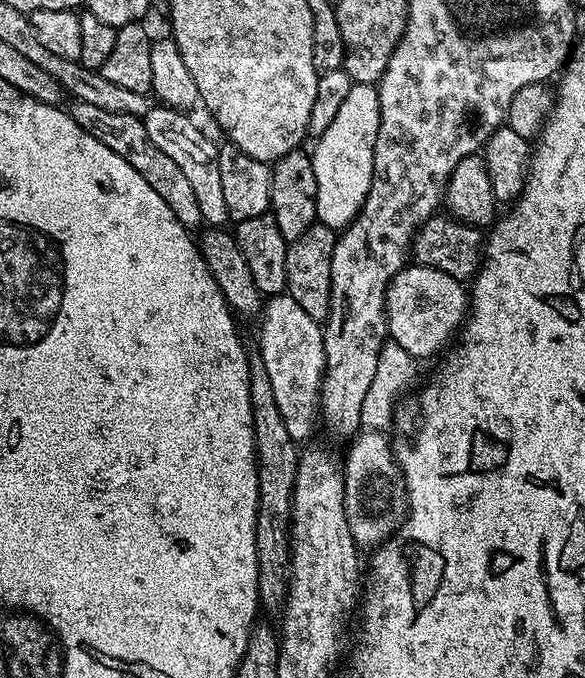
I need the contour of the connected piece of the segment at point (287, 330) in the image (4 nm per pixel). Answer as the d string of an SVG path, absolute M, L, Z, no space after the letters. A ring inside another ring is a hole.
M287 294L265 299L259 324L258 355L262 362L266 362L274 402L278 402L278 411L282 413L282 422L286 422L286 430L290 430L290 438L304 442L316 424L318 428L320 383L324 381L324 334L321 325Z

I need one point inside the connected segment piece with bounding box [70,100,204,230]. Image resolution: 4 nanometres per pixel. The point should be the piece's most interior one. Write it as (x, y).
(126, 134)

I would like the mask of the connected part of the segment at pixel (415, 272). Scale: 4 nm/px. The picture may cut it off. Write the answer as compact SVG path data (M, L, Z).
M409 263L389 282L386 290L384 313L388 319L388 335L391 343L402 346L402 350L406 350L406 354L410 354L413 358L432 356L435 352L440 351L443 353L444 344L453 343L454 337L459 333L469 311L470 296L465 285L461 281L450 278L450 274L446 274L442 270L434 270L425 264Z

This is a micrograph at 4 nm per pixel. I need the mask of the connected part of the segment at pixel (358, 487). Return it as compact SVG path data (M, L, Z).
M364 430L351 441L348 457L342 460L344 509L352 541L357 549L375 550L391 540L408 515L408 487L396 462L396 453L384 432Z

